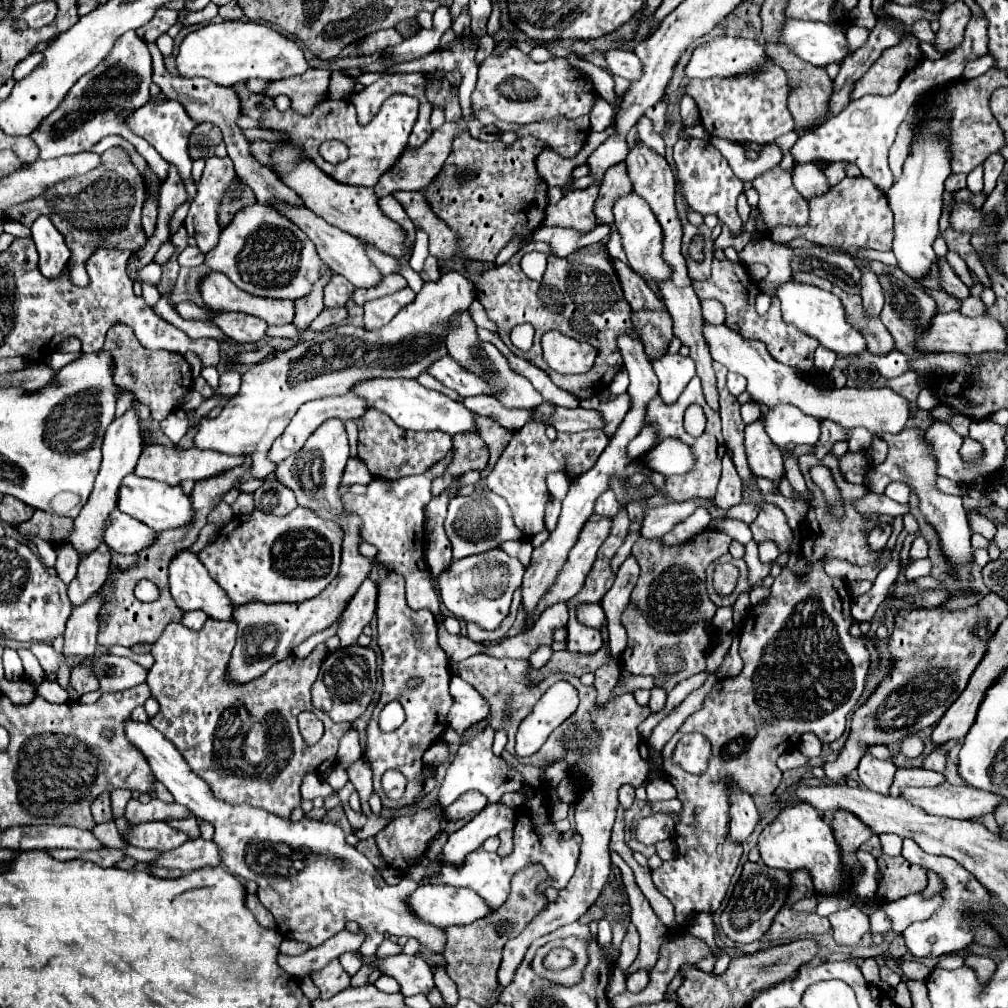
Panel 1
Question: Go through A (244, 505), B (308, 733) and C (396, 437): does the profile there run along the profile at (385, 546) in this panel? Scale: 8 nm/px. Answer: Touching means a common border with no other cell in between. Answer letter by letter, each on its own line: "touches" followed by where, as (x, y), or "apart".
A: apart
B: apart
C: touches (413, 474)

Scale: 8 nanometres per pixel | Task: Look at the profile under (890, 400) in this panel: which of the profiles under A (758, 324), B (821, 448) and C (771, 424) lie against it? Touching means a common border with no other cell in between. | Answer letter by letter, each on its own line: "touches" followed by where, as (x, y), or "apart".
A: touches (765, 347)
B: touches (837, 423)
C: touches (798, 408)

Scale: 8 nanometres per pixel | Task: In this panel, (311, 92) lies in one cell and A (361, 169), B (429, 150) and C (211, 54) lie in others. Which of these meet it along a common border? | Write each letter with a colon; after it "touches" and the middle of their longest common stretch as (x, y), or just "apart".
A: touches (311, 110)
B: apart
C: touches (288, 76)

